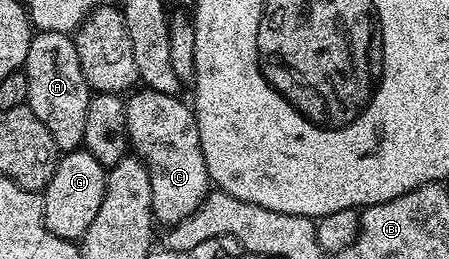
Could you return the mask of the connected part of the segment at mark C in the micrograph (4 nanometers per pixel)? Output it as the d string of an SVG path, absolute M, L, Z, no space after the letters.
M145 87L131 92L126 102L126 134L130 136L129 148L146 162L146 171L152 185L152 211L154 220L159 226L169 227L188 219L211 192L212 182L208 175L208 167L204 163L204 151L200 143L198 120L194 118L194 110L189 104L181 101L181 96L164 95L160 91L152 91Z

